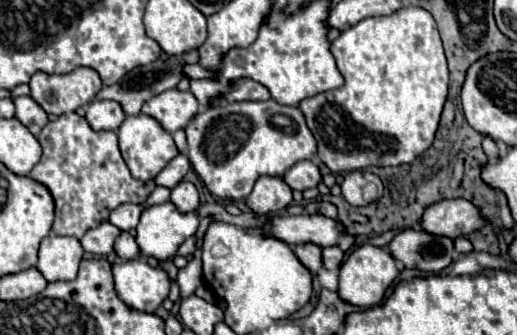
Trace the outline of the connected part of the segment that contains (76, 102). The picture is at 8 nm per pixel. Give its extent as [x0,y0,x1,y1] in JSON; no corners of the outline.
[31,66,103,116]

